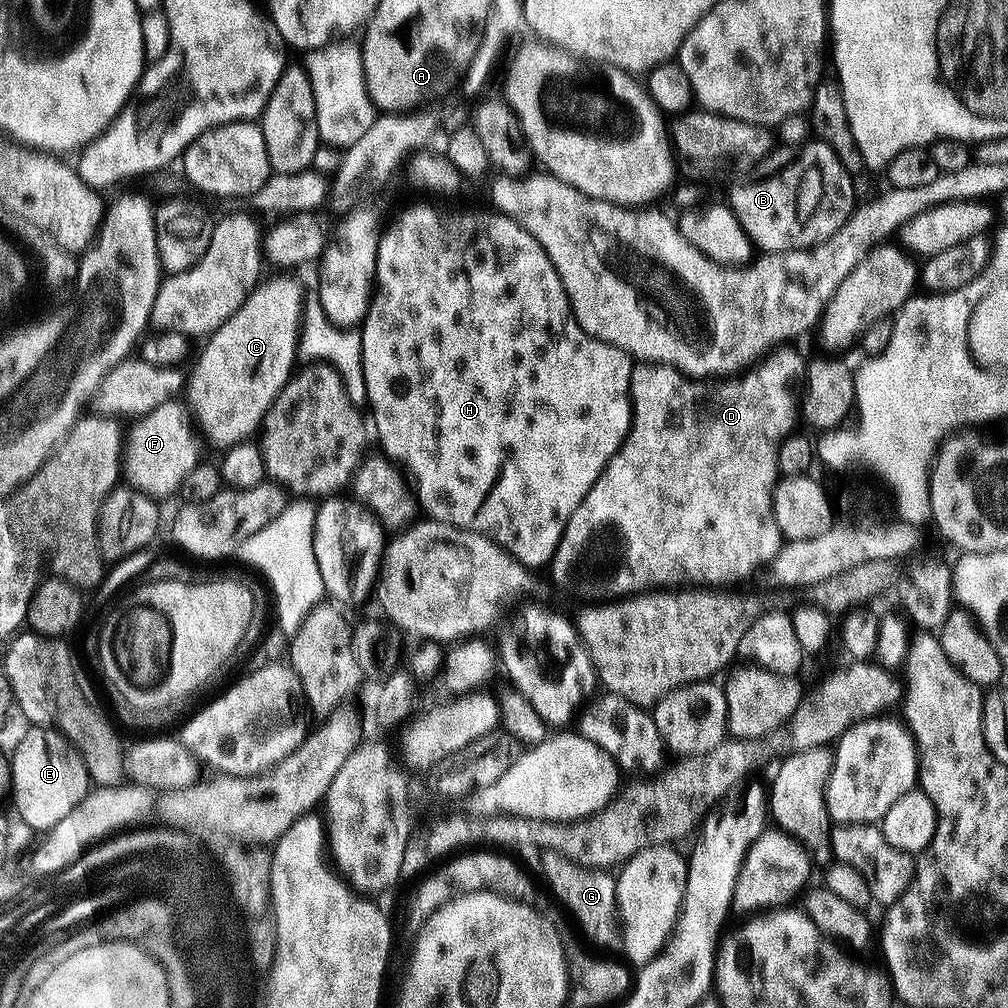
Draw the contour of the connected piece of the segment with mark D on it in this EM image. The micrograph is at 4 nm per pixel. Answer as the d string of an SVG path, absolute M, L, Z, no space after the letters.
M781 346L768 353L763 360L747 369L739 378L720 378L715 382L705 382L700 378L689 378L671 366L640 362L632 370L632 428L620 449L604 467L604 473L594 482L594 486L582 498L578 510L566 522L566 530L550 561L552 580L564 592L584 600L580 602L615 602L633 594L644 594L649 590L664 590L669 586L732 586L747 576L752 576L760 567L771 565L780 553L782 537L778 522L774 518L772 495L780 476L780 443L793 435L796 424L798 400L792 397L788 383L796 375L803 373L803 360L792 346Z

